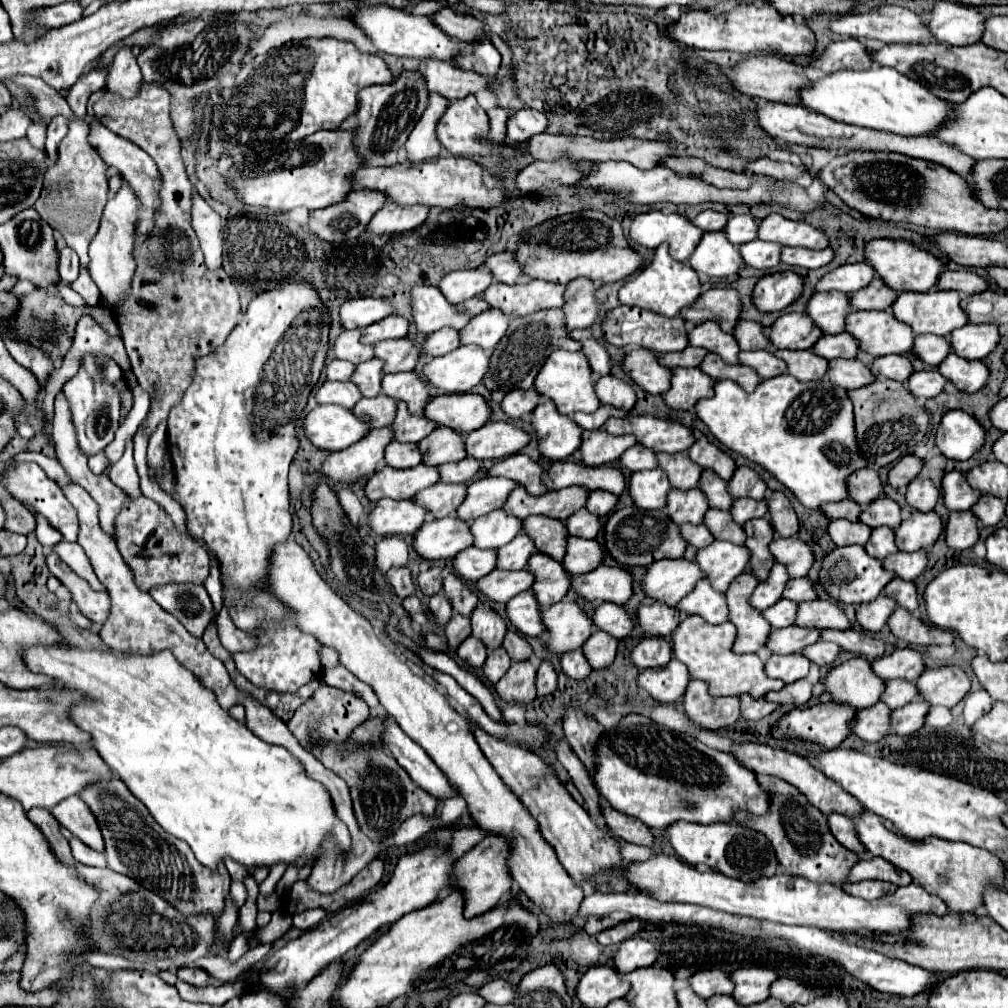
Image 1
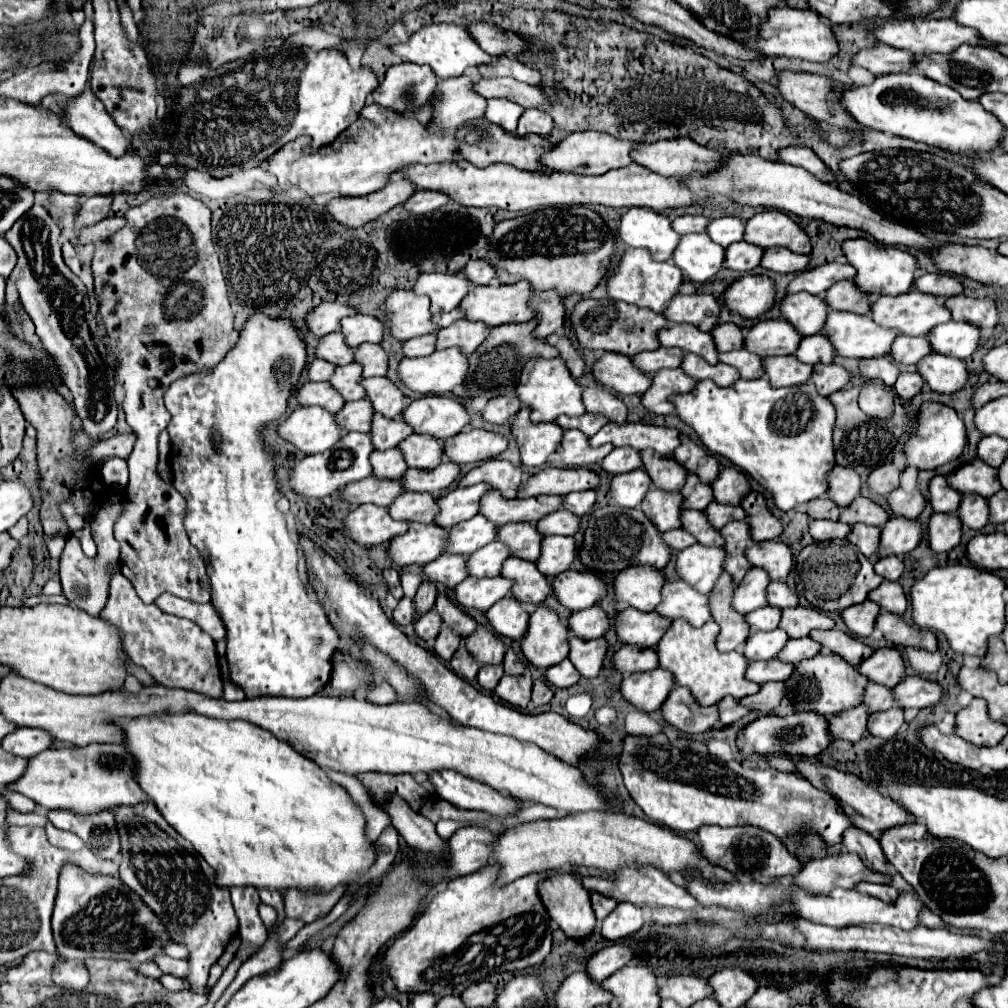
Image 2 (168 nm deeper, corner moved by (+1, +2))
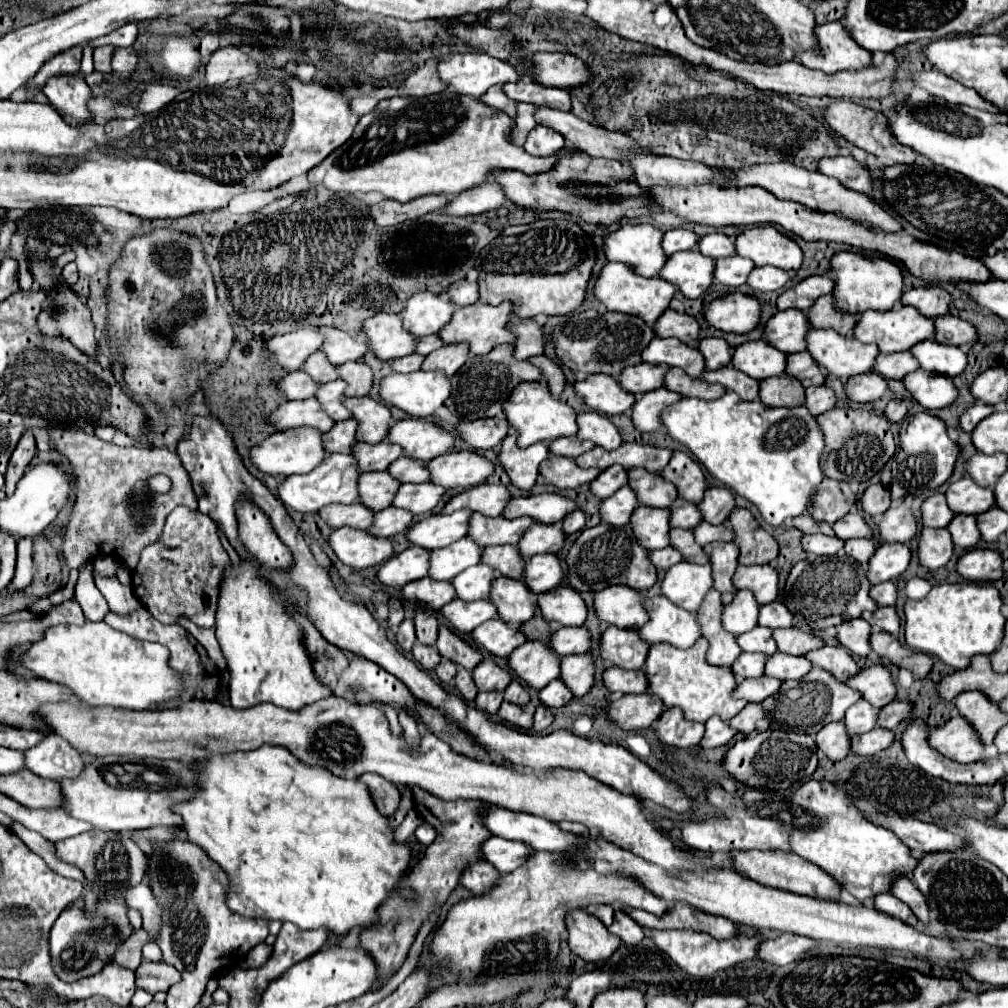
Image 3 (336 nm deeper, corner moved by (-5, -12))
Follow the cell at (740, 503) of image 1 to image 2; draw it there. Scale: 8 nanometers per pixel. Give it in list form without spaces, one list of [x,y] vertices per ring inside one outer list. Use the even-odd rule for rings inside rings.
[[[712,502],[704,512],[708,512],[708,520],[712,520],[712,524],[716,524],[716,528],[722,528],[732,520],[746,520],[746,516],[748,516],[742,506],[720,504],[720,502]]]

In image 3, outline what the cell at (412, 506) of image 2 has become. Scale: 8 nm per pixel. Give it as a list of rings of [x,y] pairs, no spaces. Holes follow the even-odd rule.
[[[388,506],[386,510],[380,510],[374,514],[374,520],[368,528],[368,532],[372,536],[394,536],[394,534],[402,534],[410,528],[412,524],[412,514],[406,514],[406,510],[398,510],[394,506]]]

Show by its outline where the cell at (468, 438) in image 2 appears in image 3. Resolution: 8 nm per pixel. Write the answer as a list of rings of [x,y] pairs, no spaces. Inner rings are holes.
[[[472,450],[446,452],[426,462],[430,482],[446,490],[466,490],[482,484],[492,472],[494,464]]]

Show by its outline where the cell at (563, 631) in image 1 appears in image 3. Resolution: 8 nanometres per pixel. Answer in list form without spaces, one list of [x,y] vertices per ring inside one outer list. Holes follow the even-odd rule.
[[[542,642],[518,646],[510,654],[508,666],[520,682],[536,690],[542,690],[548,682],[558,678],[558,656],[550,654],[550,648]]]

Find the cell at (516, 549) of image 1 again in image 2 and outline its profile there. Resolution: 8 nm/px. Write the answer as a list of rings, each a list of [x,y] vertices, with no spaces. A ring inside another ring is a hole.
[[[494,540],[492,544],[480,548],[480,552],[474,552],[468,558],[468,572],[470,576],[476,576],[476,578],[498,576],[506,558],[510,558],[508,546],[500,540]]]

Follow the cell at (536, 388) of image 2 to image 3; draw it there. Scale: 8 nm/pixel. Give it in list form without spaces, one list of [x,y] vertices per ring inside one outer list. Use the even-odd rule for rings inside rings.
[[[522,382],[518,388],[514,388],[510,398],[504,402],[504,414],[508,418],[510,428],[518,432],[516,444],[520,448],[528,448],[536,442],[552,442],[562,436],[574,436],[578,432],[576,412],[566,402],[554,398],[540,382]]]

